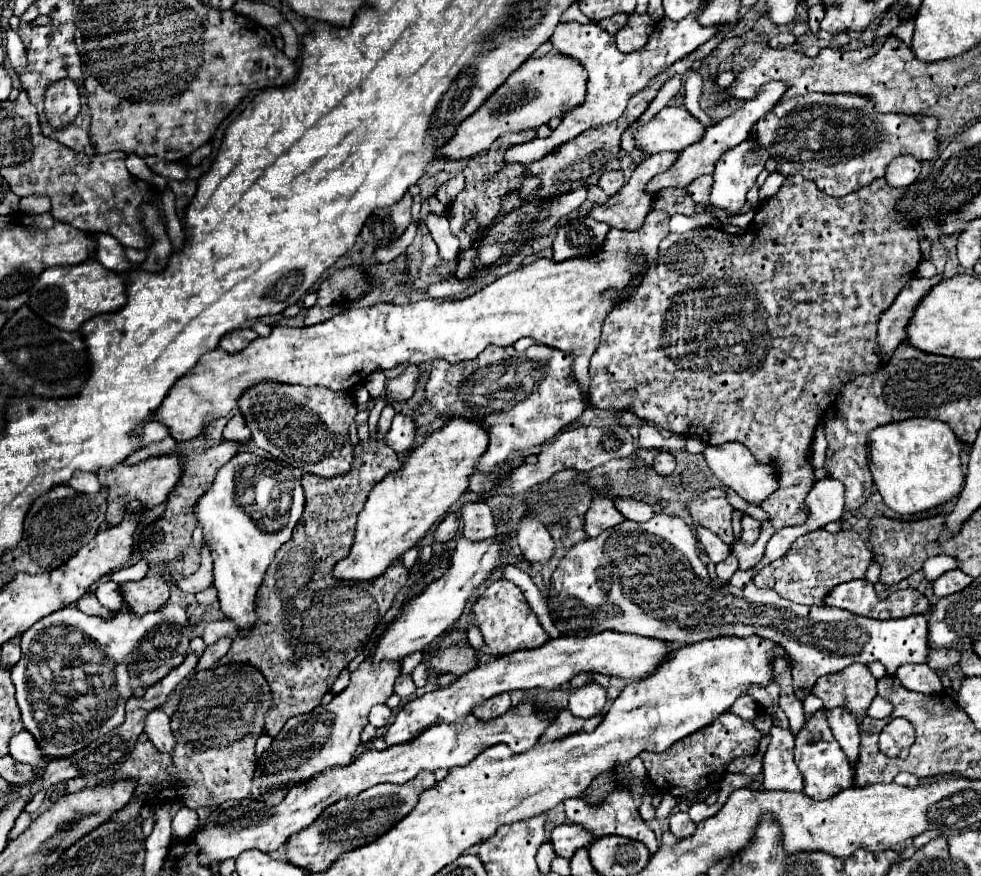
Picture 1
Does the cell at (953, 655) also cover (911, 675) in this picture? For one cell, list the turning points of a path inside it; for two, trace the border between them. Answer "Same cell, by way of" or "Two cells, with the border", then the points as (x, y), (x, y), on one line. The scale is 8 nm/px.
Two cells, with the border (925, 663), (940, 678), (944, 689)

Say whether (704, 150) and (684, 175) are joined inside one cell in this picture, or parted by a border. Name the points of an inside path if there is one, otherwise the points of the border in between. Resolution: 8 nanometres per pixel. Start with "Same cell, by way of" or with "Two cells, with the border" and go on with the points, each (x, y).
Same cell, by way of (699, 161)

